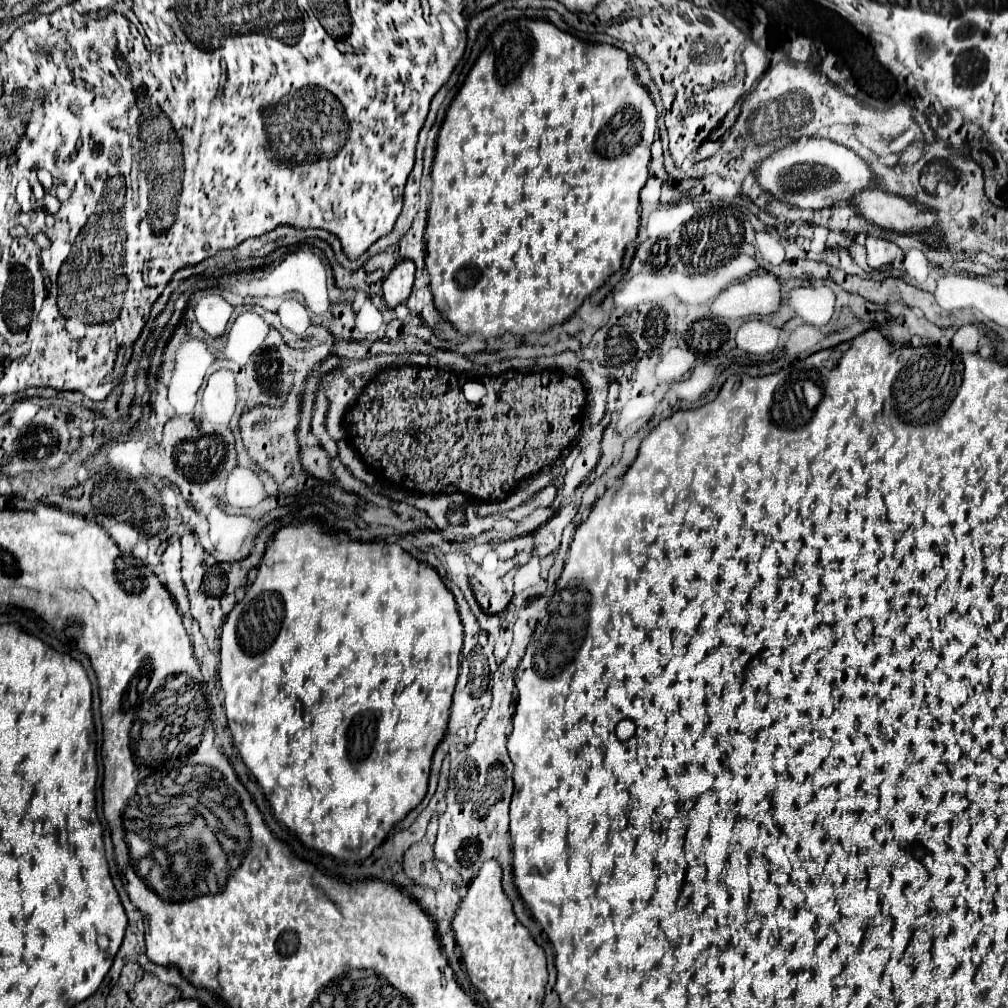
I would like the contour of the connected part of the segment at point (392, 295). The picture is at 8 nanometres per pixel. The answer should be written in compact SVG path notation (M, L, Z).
M404 259L388 273L388 277L382 283L382 291L384 291L382 297L384 297L386 307L394 309L406 303L406 299L410 297L412 285L414 285L414 271L416 271L414 263Z

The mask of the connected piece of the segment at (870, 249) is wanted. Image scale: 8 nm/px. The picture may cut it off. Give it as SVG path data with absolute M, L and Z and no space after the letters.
M868 237L864 247L866 247L866 253L868 253L868 257L866 257L868 265L872 269L880 269L880 267L890 265L896 259L896 253L898 253L896 243L886 241L886 239L876 239L876 237Z

